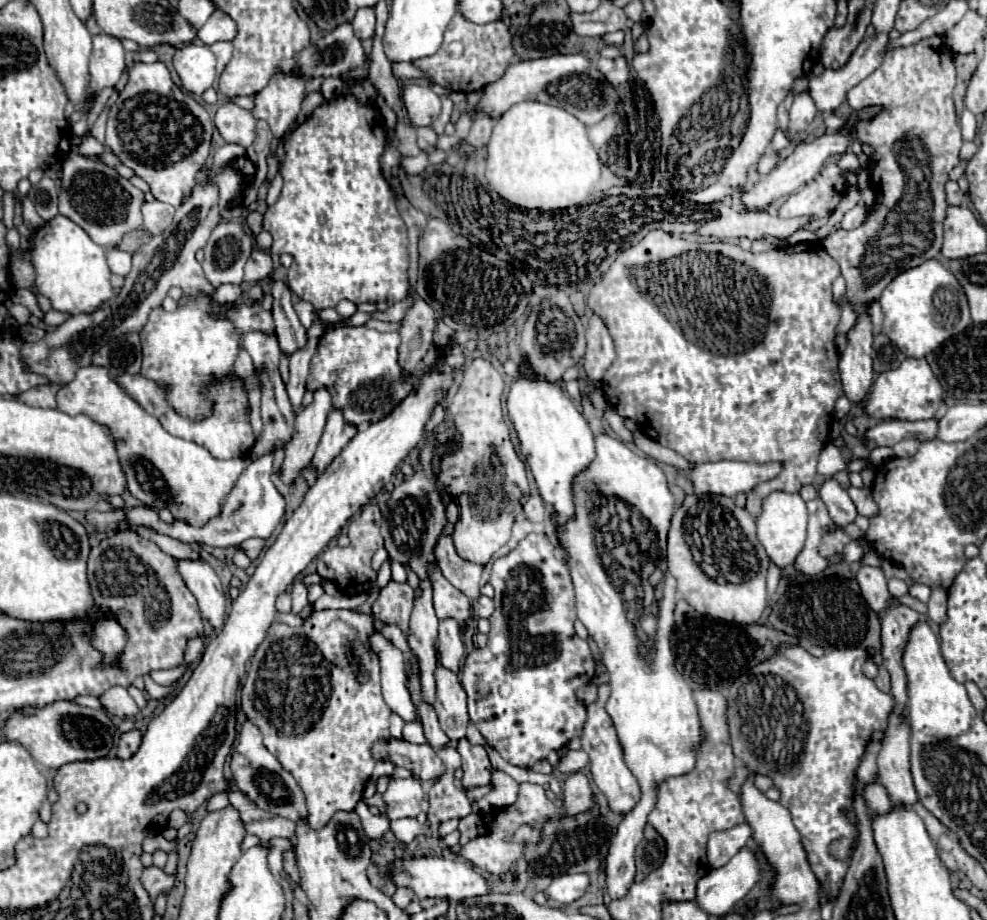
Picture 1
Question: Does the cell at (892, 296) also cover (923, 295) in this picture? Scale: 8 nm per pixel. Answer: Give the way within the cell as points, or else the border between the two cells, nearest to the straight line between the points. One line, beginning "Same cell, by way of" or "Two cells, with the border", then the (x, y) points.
Same cell, by way of (908, 294)

